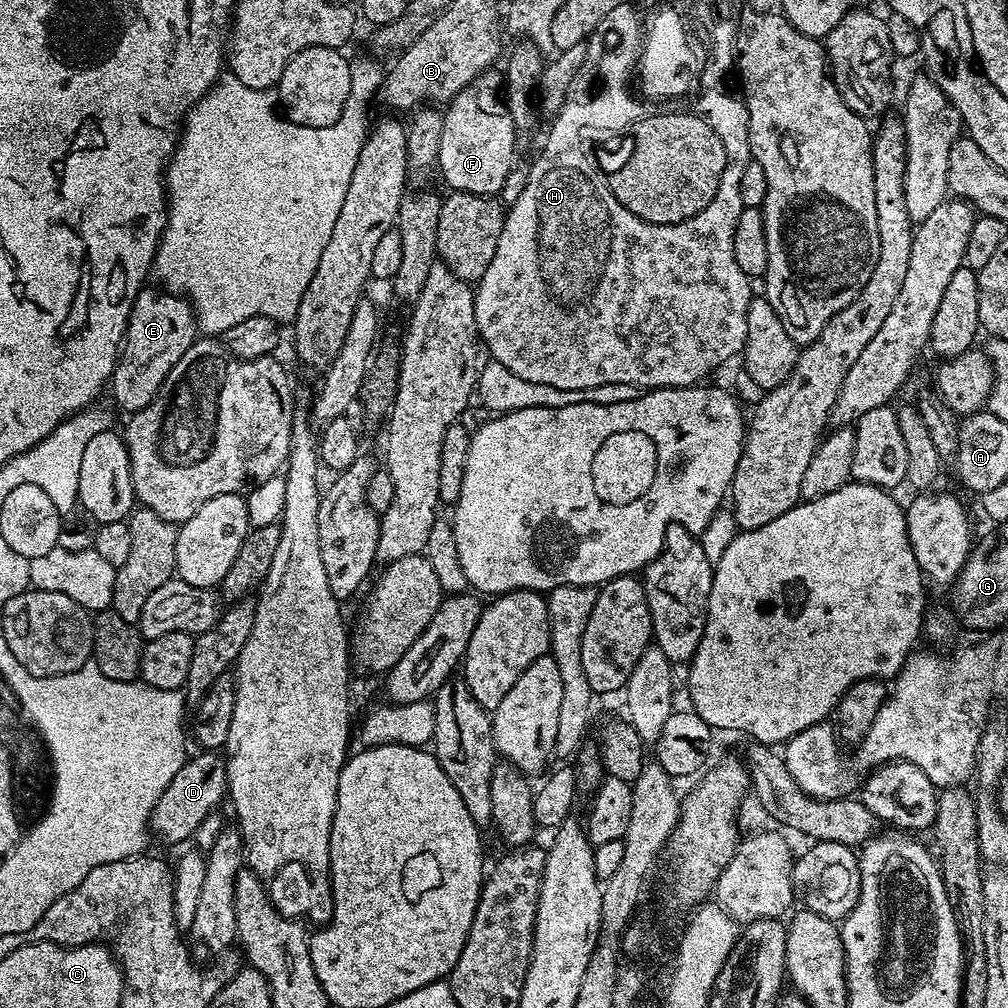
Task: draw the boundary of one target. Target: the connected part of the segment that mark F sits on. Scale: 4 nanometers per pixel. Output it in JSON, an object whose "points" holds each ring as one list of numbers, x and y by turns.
{"points":[[489,70,469,84,443,109,442,146,438,146,438,176,441,176,453,192,469,192,480,196,495,197,502,190,502,182,514,171,516,160,516,135,518,129,502,95,502,76]]}

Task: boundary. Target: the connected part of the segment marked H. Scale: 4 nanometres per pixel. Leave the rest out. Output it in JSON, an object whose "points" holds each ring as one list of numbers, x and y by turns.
{"points":[[742,108,738,111,738,128,726,128,726,124,718,124,720,126,720,132,734,132,734,134,720,134,722,144,725,145,726,150,726,164,725,170,722,171,721,181,718,182,717,193,714,194,713,200,705,209,702,209,700,213,694,214,693,217,686,218,685,221,680,221,677,224,672,225,656,225,651,224,648,221,644,221,640,217,636,217,634,213,631,213,626,206,622,206,618,198,611,193,610,186,608,185,608,177,600,180,604,172,599,176,592,176,592,168,588,168,588,164,584,164,584,160,580,160,580,164,564,164,564,168,560,168,560,172,568,172,568,176,556,176,556,168,552,168,552,156,556,156,556,152,560,152,560,156,564,156,564,160,572,160,572,152,584,152,584,149,588,145,582,145,581,148,568,148,568,144,560,144,560,148,556,148,556,144,542,144,539,149,540,157,533,162,532,168,527,169,528,181,526,182,526,190,522,190,521,196,518,197,518,202,514,202,507,209,504,217,504,229,502,230,501,238,498,240,497,250,494,253,494,258,490,261,490,266,487,266,486,272,482,274,480,280,474,288,474,318,476,319,476,330,479,339,488,347,488,356,493,360,502,362,502,366,506,366,506,370,510,370,510,374,518,374,518,378,526,378,526,382,542,382,548,386,558,386,558,390,574,390,575,392,581,392,587,388,593,388,594,386,606,386,607,384,629,384,633,390,651,390,653,388,691,388,699,385,708,375,711,374,715,368,723,366,727,360,732,360,741,355,744,350,744,343,746,342,746,314,748,313,748,307,750,302,754,298,754,292,752,292,753,281,742,270,742,266,738,266,737,259,734,258,734,226,738,222,738,218,744,212,742,206,742,174,746,171,748,161,752,159,752,151,750,150,750,142,748,141,748,118,745,109]]}

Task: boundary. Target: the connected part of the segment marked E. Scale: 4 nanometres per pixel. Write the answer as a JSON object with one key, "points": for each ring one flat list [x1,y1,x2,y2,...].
{"points":[[145,286,136,296,128,315,120,356,112,371,110,393,124,414,137,412,150,404,160,393,162,382,166,382,166,374,174,370,178,358,182,358,198,338,196,314,187,299,175,292,156,288]]}

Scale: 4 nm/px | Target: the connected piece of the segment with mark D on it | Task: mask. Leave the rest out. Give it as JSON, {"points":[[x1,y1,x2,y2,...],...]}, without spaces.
{"points":[[200,750,197,756,189,755,185,759,184,765,170,778,170,784,164,788,164,793,160,796,160,801,154,806,150,828,153,833,156,832,168,844,180,844,183,840,191,841,198,829,198,825,211,812,217,811,221,807,220,799,225,799,228,791,228,765,225,757,216,750]]}

